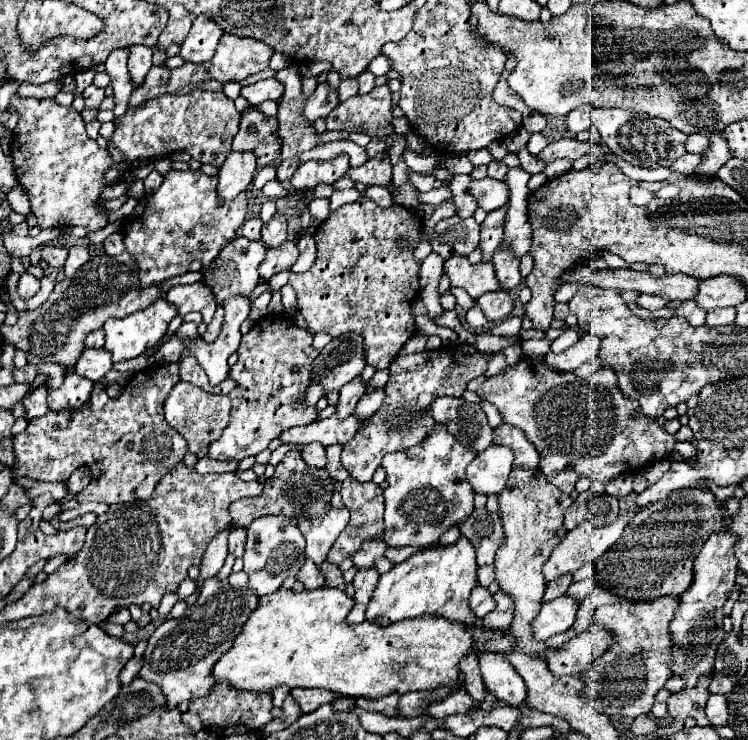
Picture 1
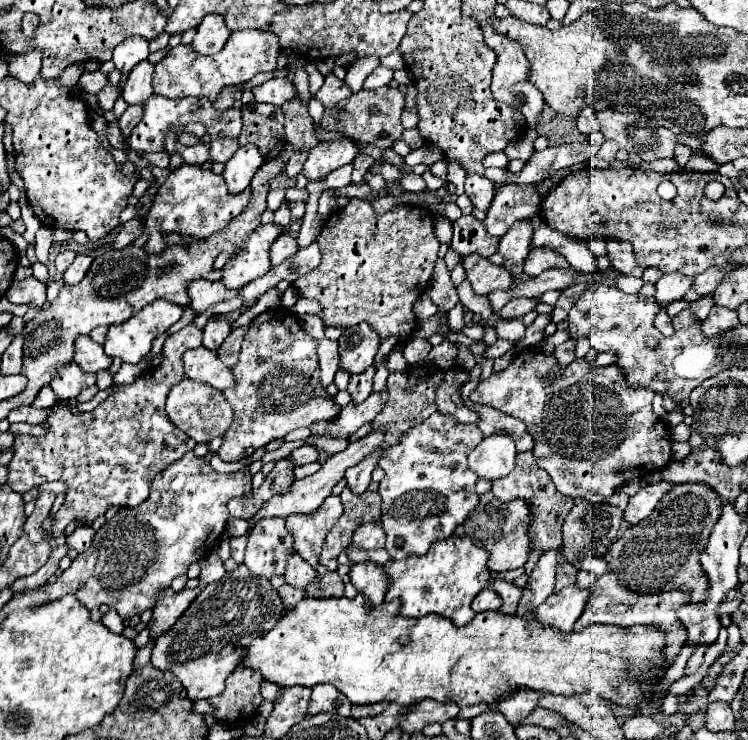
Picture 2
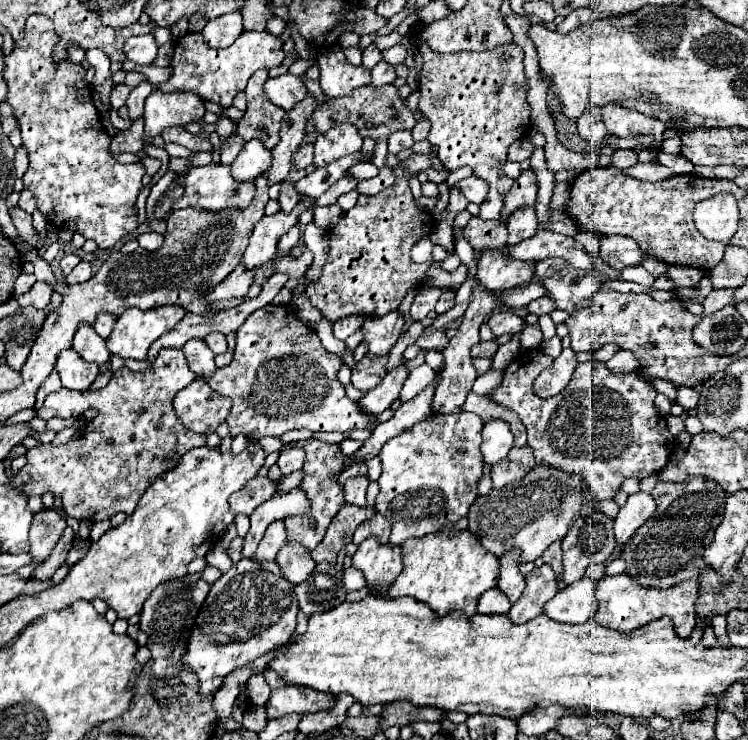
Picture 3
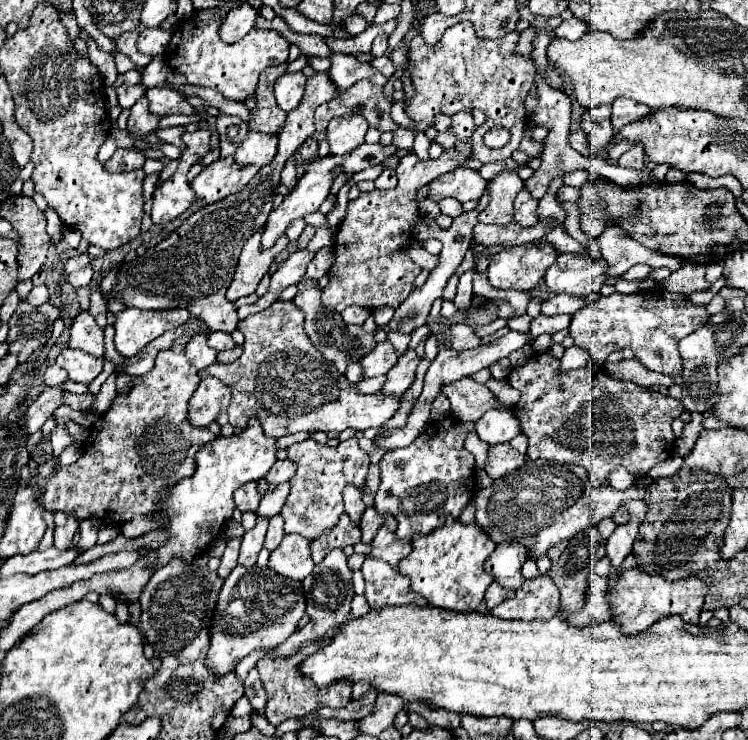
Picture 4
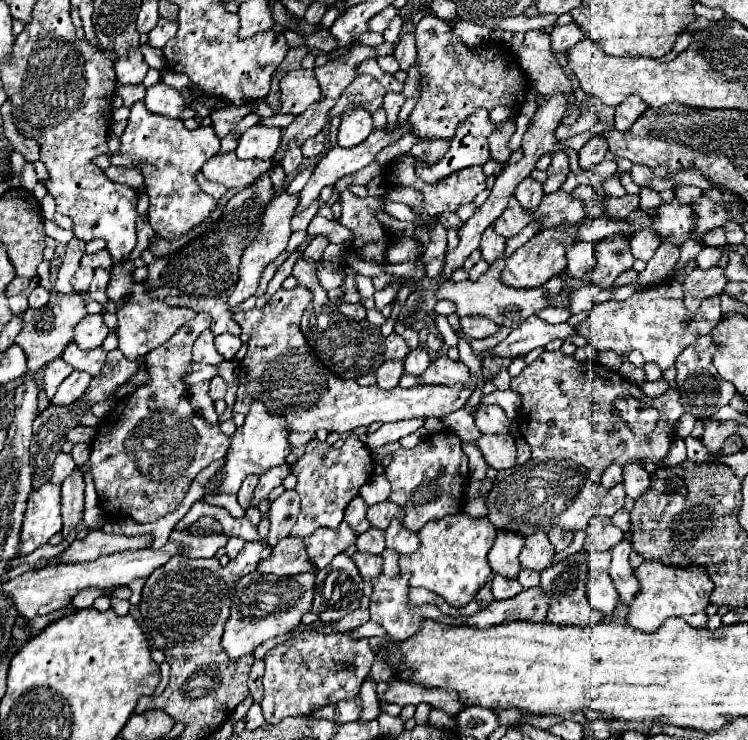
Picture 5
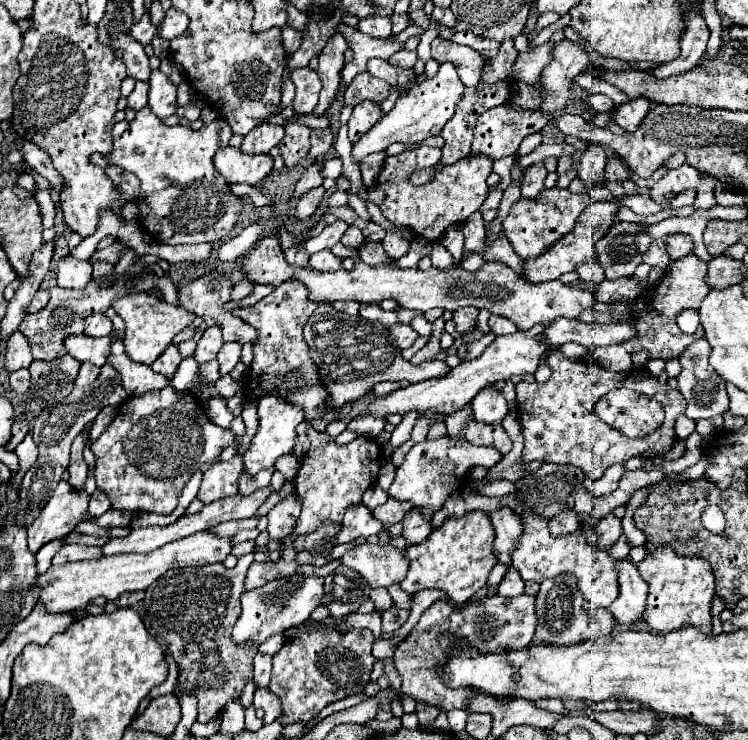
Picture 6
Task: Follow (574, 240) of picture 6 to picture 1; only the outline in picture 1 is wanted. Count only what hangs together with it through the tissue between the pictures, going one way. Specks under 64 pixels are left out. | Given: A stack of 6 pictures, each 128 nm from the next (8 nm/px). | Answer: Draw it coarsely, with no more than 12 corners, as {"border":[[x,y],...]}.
{"border":[[464,256],[444,262],[450,288],[474,300],[500,288],[490,262]]}

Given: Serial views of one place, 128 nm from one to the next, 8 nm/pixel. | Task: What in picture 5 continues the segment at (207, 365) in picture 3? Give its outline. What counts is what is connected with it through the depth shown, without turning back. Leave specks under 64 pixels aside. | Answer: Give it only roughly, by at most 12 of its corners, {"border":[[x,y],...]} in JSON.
{"border":[[204,330],[192,348],[192,362],[220,366],[224,362],[214,348],[214,334]]}

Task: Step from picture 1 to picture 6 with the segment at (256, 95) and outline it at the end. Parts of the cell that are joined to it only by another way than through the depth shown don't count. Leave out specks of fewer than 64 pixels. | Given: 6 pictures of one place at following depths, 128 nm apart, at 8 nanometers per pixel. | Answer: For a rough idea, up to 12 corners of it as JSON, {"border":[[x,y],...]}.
{"border":[[310,68],[290,74],[296,96],[294,114],[312,112],[318,104],[320,78]]}

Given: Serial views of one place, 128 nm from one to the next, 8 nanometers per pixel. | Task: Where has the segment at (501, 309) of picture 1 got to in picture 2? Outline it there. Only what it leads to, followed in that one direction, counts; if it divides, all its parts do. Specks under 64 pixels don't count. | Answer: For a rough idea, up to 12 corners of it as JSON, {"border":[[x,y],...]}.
{"border":[[510,300],[496,318],[514,320],[534,310],[536,300]]}

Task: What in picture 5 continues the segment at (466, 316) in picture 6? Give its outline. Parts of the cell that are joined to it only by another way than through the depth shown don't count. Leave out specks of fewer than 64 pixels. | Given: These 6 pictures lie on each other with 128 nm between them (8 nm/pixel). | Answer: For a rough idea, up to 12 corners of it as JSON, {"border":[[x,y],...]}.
{"border":[[460,318],[470,338],[488,338],[498,326],[486,318]]}

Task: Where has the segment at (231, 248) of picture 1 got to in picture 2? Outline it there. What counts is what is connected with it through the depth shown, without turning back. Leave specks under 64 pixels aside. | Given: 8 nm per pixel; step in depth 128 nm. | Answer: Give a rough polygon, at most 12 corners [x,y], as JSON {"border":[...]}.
{"border":[[256,228],[222,268],[220,282],[238,290],[270,270],[280,228]]}

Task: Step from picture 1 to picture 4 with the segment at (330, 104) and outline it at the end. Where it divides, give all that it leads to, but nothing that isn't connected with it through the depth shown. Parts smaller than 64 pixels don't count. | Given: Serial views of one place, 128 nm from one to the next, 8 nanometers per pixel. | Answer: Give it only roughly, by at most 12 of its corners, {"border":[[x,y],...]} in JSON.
{"border":[[330,54],[328,76],[338,90],[364,78],[384,86],[384,78],[368,62]]}

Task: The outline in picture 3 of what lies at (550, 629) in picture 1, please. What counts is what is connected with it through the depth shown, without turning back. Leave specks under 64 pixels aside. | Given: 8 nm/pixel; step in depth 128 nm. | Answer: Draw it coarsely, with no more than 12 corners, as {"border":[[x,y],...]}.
{"border":[[582,578],[548,600],[556,622],[584,624],[594,616],[596,584]]}

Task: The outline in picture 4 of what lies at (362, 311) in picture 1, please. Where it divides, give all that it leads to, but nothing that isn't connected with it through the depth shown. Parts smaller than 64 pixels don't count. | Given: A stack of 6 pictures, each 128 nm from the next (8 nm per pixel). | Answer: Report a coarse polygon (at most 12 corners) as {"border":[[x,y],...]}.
{"border":[[470,110],[456,148],[408,152],[398,186],[348,202],[322,306],[398,308],[422,272],[404,244],[416,192],[468,160]]}

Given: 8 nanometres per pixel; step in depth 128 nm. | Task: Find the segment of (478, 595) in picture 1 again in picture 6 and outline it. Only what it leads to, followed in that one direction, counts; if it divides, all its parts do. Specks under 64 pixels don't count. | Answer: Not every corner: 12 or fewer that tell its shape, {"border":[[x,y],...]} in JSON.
{"border":[[508,568],[498,594],[512,598],[524,592],[518,570]]}

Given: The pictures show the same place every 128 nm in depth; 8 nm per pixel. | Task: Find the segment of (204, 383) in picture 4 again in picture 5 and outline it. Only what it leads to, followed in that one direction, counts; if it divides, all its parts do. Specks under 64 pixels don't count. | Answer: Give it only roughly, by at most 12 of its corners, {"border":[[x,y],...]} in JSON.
{"border":[[220,376],[210,380],[208,394],[212,400],[222,400],[226,382]]}

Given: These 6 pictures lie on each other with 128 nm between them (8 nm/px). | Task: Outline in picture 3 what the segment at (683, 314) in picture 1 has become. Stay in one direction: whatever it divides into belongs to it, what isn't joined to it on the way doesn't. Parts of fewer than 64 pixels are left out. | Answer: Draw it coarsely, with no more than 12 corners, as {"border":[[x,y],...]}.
{"border":[[712,290],[702,302],[704,314],[732,304],[732,290]]}

